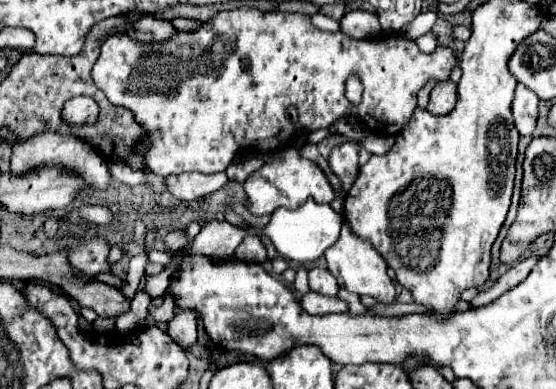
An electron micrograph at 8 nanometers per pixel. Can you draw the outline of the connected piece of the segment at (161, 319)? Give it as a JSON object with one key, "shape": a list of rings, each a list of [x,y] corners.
{"shape":[[[167,293],[161,307],[149,307],[149,315],[151,315],[151,319],[153,319],[157,325],[167,325],[167,323],[173,319],[173,315],[175,315],[173,297]]]}

